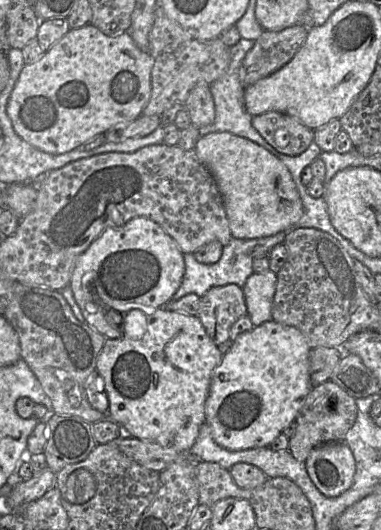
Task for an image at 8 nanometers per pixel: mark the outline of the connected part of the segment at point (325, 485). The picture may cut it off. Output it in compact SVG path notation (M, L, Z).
M344 441L316 446L305 466L310 479L326 497L337 497L348 490L356 471L354 455Z

